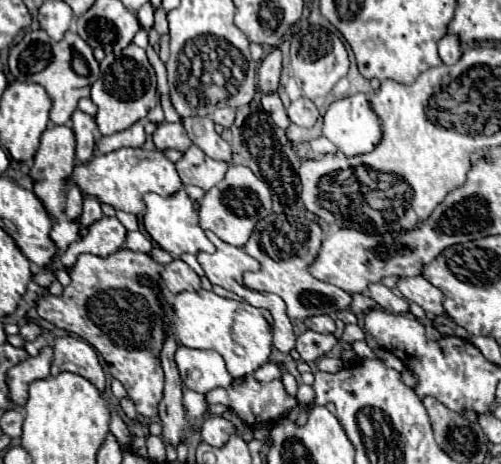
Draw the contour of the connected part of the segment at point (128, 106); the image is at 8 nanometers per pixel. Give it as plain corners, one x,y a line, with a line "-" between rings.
129,45
121,51
121,57
113,61
113,65
103,71
103,75
91,87
91,99
97,105
97,127
101,135
113,135
131,127
135,121
143,119
151,107
155,107
155,73
147,61
145,49

